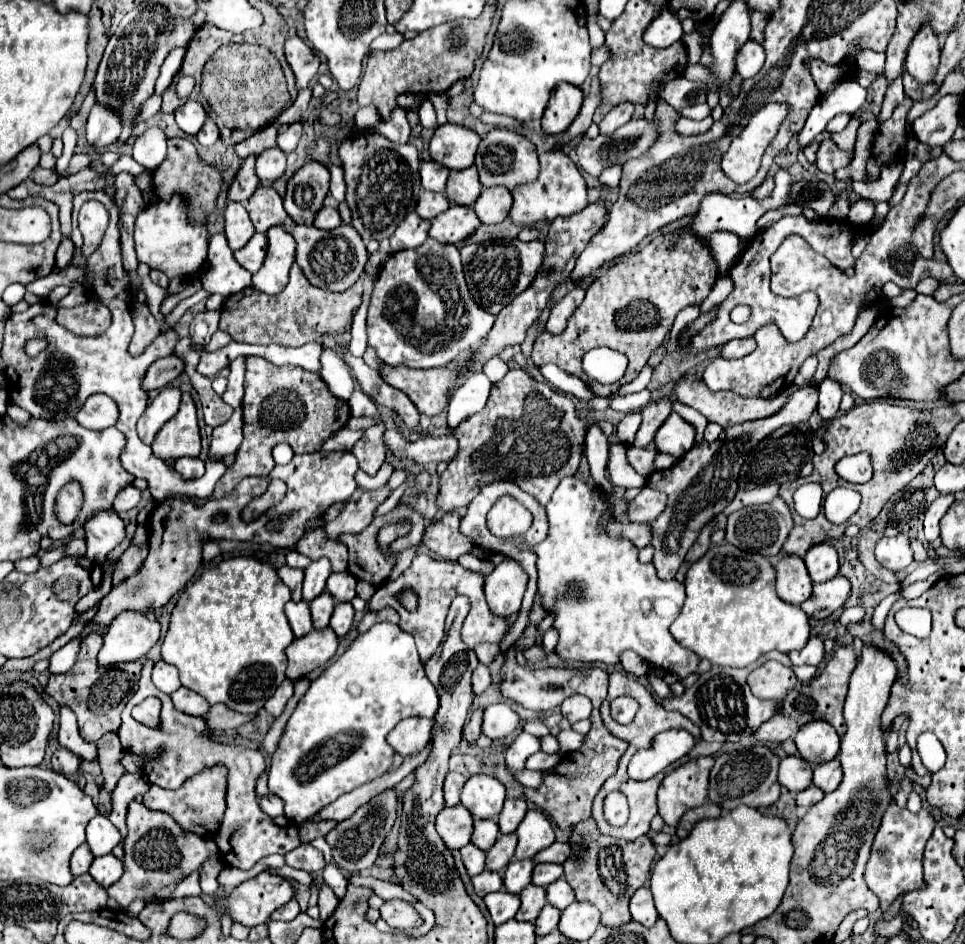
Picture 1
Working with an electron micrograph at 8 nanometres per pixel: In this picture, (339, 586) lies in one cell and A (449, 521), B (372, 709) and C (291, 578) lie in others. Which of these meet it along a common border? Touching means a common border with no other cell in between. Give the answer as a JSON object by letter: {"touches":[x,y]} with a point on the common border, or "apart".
{"A":"apart","B":"apart","C":"apart"}

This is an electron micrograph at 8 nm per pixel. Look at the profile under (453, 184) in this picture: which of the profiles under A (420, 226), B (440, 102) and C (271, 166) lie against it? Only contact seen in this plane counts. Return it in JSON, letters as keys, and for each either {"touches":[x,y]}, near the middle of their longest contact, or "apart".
{"A":"apart","B":"apart","C":"apart"}

